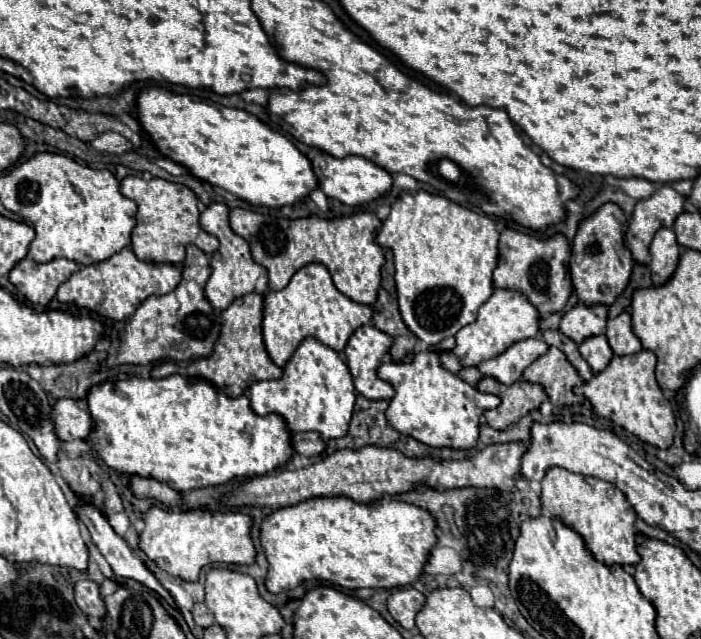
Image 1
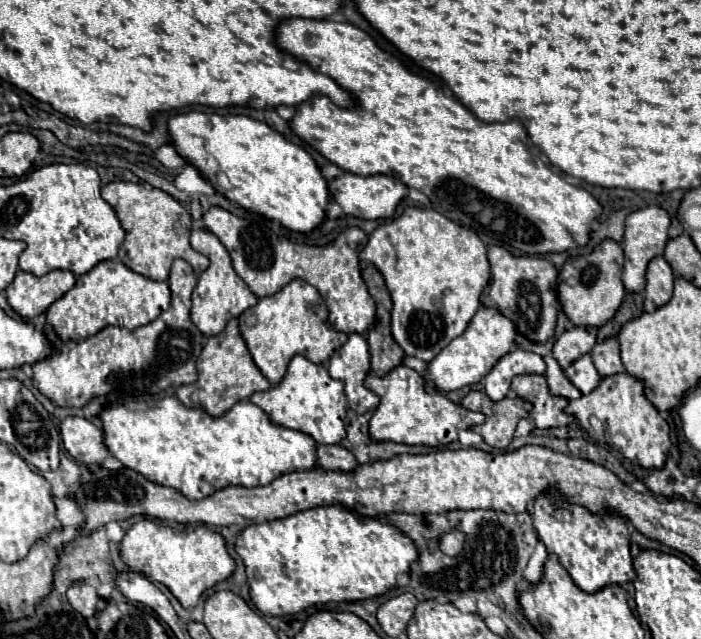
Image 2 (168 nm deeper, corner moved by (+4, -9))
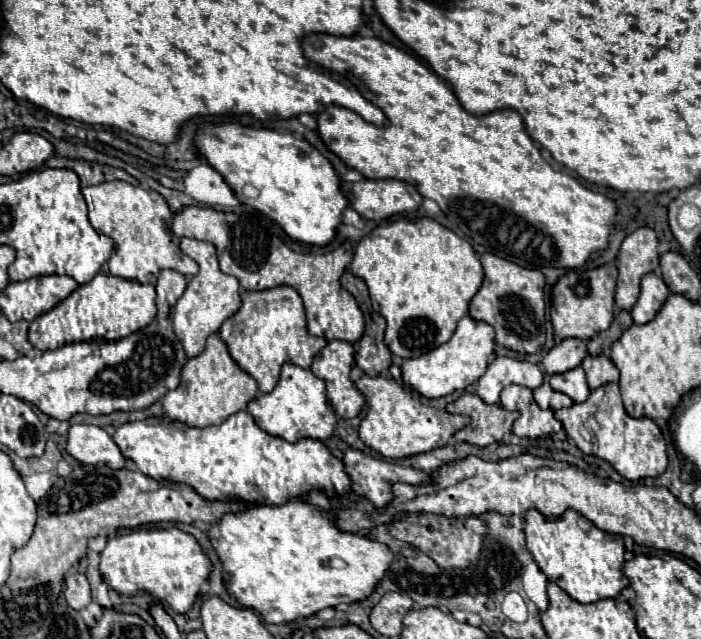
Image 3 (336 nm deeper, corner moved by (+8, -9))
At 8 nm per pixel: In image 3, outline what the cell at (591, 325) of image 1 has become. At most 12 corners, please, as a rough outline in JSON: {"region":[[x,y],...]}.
{"region":[[564,338],[544,356],[548,374],[580,366],[588,342]]}

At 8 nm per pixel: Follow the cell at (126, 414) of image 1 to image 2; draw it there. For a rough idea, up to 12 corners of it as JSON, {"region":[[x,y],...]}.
{"region":[[250,400],[108,406],[104,444],[190,500],[316,468]]}

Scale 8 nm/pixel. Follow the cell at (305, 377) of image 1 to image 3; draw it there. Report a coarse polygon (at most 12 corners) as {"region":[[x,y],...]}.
{"region":[[292,362],[246,408],[278,438],[326,442],[326,382]]}

